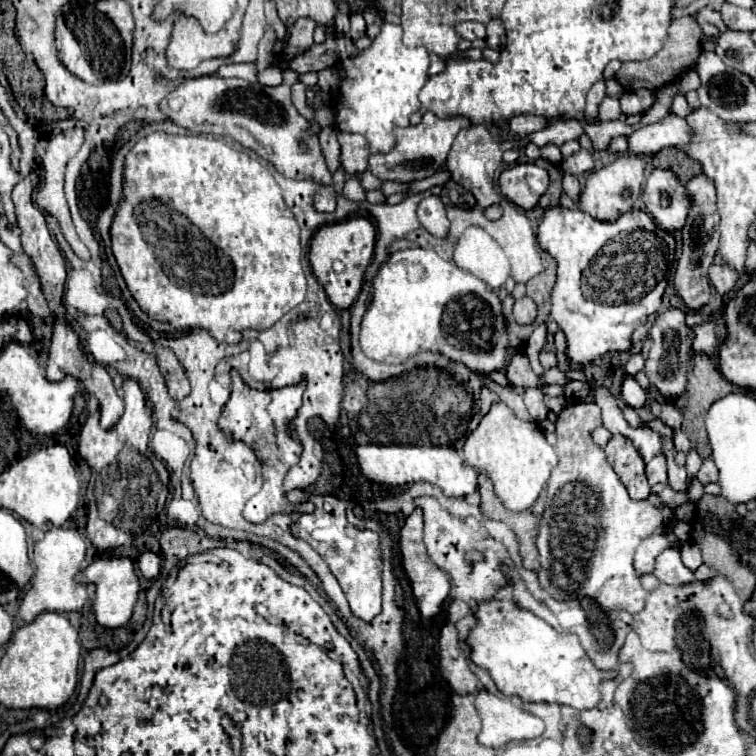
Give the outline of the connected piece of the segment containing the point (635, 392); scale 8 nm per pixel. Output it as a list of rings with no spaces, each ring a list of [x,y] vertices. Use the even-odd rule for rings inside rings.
[[[626,377],[624,379],[624,385],[622,385],[622,395],[624,395],[624,401],[626,405],[634,407],[634,409],[640,409],[646,405],[646,391],[634,381],[634,377]]]

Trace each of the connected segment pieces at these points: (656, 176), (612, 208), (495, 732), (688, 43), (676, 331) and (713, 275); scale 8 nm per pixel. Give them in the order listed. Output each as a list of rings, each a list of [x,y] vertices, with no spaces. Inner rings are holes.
[[[654,169],[644,185],[646,211],[666,231],[678,231],[684,227],[692,201],[686,187],[670,169]]]
[[[638,155],[620,157],[614,163],[610,163],[608,167],[604,167],[604,169],[594,171],[594,173],[588,175],[584,191],[582,191],[582,197],[578,201],[578,207],[584,213],[588,213],[594,219],[598,219],[598,221],[610,221],[610,223],[614,223],[620,215],[624,215],[626,211],[632,209],[634,201],[638,199],[638,195],[642,191],[640,189],[642,179],[644,179],[642,157],[638,157]]]
[[[486,689],[476,693],[476,709],[482,719],[482,733],[478,743],[486,747],[504,747],[512,741],[536,739],[544,733],[544,721],[534,717],[508,699],[500,699]]]
[[[684,15],[680,19],[674,19],[670,25],[670,39],[666,41],[666,45],[650,59],[646,61],[630,61],[630,63],[622,63],[620,71],[616,73],[616,81],[626,89],[626,91],[636,91],[636,89],[650,89],[650,91],[658,91],[660,87],[672,83],[682,71],[690,69],[698,55],[702,53],[700,47],[700,35],[702,29],[698,25],[698,21],[692,15]]]
[[[668,309],[668,311],[660,313],[654,319],[654,325],[642,347],[646,377],[650,379],[650,383],[654,383],[658,387],[658,391],[662,391],[664,399],[668,399],[668,401],[674,401],[676,397],[680,397],[686,387],[686,371],[688,371],[688,363],[690,363],[694,333],[684,323],[684,319],[686,319],[686,313],[682,309]]]
[[[712,265],[708,269],[708,279],[712,283],[712,287],[720,293],[720,295],[728,295],[736,283],[738,283],[738,271],[730,269],[728,265]]]

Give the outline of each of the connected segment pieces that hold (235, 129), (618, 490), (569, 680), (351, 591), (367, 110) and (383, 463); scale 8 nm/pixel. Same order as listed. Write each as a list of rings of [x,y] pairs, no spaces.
[[[286,69],[286,79],[278,87],[260,87],[244,79],[224,79],[218,75],[186,79],[176,89],[176,105],[166,97],[160,107],[168,119],[194,133],[232,137],[242,147],[272,163],[284,177],[312,179],[314,183],[330,185],[332,173],[320,151],[318,135],[308,133],[310,121],[304,119],[290,101],[290,87],[296,79],[298,73],[292,69]]]
[[[568,401],[556,421],[556,453],[558,467],[552,471],[548,481],[548,499],[546,509],[540,517],[540,533],[538,533],[538,551],[540,551],[540,585],[558,601],[566,599],[596,599],[606,611],[610,609],[626,609],[630,613],[638,613],[644,609],[644,599],[648,591],[640,585],[640,577],[632,565],[634,551],[656,529],[662,527],[664,517],[658,507],[654,507],[648,499],[632,499],[606,461],[606,453],[592,441],[592,431],[602,425],[600,407],[596,403],[584,401]]]
[[[512,585],[502,589],[506,593],[506,599],[492,599],[486,603],[480,603],[476,609],[476,619],[478,625],[470,631],[468,645],[472,649],[472,661],[484,669],[490,671],[496,687],[512,697],[520,697],[522,701],[532,701],[532,703],[560,703],[560,705],[570,705],[574,709],[592,709],[600,701],[600,691],[598,685],[602,679],[608,677],[606,671],[600,671],[594,667],[586,651],[582,649],[580,641],[576,635],[560,633],[552,625],[548,625],[544,619],[536,617],[528,609],[522,609],[516,605],[512,599]]]
[[[332,495],[322,497],[322,503],[316,503],[312,513],[304,513],[292,523],[292,533],[308,541],[320,557],[330,567],[332,575],[338,579],[350,609],[362,621],[372,621],[380,613],[380,541],[378,533],[368,529],[356,529],[346,518],[346,502]]]
[[[385,22],[380,35],[372,41],[372,45],[366,51],[342,61],[342,85],[340,85],[342,107],[338,105],[338,111],[336,111],[336,127],[344,133],[364,135],[370,143],[372,153],[388,153],[396,145],[394,127],[410,125],[410,115],[420,109],[418,93],[428,79],[428,75],[426,75],[428,67],[430,67],[430,55],[428,55],[426,47],[406,47],[402,25]]]
[[[366,444],[356,449],[362,473],[384,485],[406,485],[416,481],[430,481],[444,489],[448,497],[462,497],[476,491],[478,471],[468,467],[462,459],[462,451],[451,446],[376,445]]]

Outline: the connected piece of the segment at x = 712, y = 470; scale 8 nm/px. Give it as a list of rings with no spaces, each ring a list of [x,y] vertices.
[[[708,457],[708,459],[702,461],[702,467],[700,467],[700,471],[698,471],[698,481],[700,481],[702,485],[708,485],[708,483],[714,483],[716,479],[718,479],[718,467],[716,467],[716,463]]]

